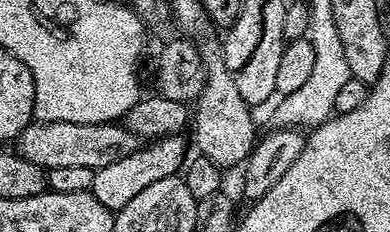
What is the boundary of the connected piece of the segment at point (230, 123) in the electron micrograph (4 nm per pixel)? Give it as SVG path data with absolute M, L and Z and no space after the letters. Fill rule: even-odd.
M221 50L206 51L206 80L204 89L199 93L196 106L192 111L192 131L194 127L194 143L197 154L208 157L216 166L229 169L245 164L246 158L254 149L256 134L254 135L254 115L251 104L240 97L236 84L232 81L232 73L222 60Z

